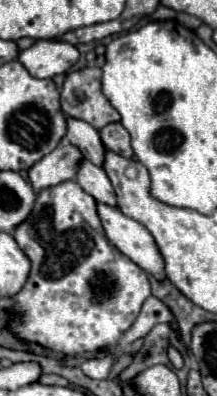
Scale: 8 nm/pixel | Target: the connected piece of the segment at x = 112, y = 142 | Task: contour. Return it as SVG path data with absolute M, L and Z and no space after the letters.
M113 123L113 125L107 125L105 129L101 129L101 141L107 149L111 149L123 157L133 157L129 133L121 123Z

